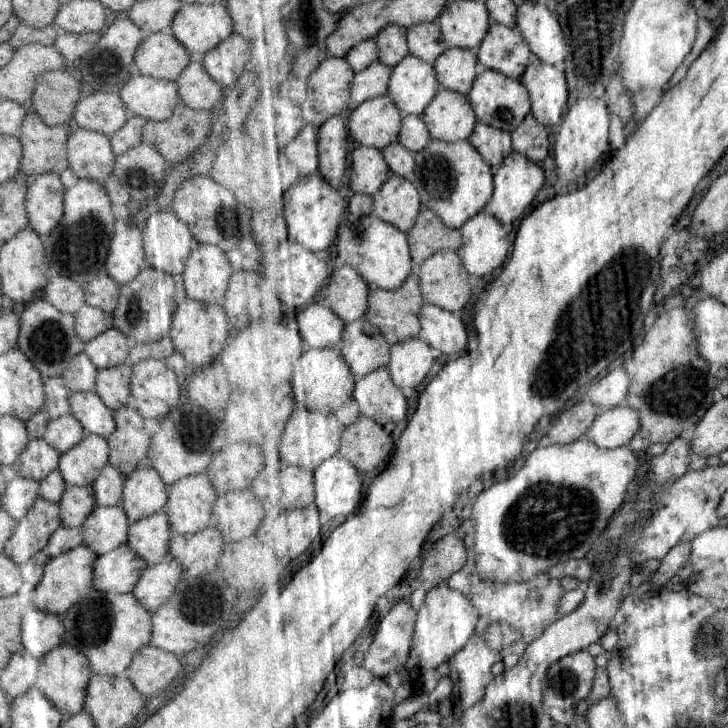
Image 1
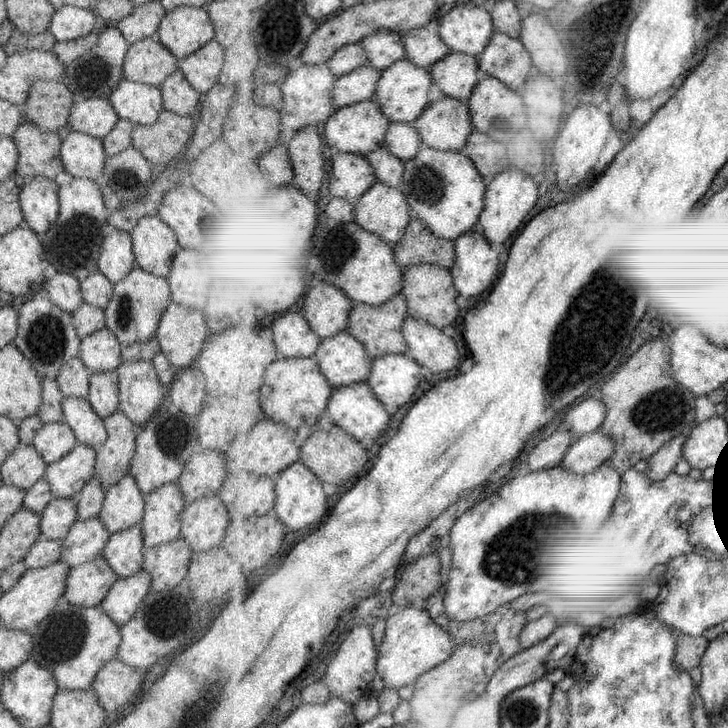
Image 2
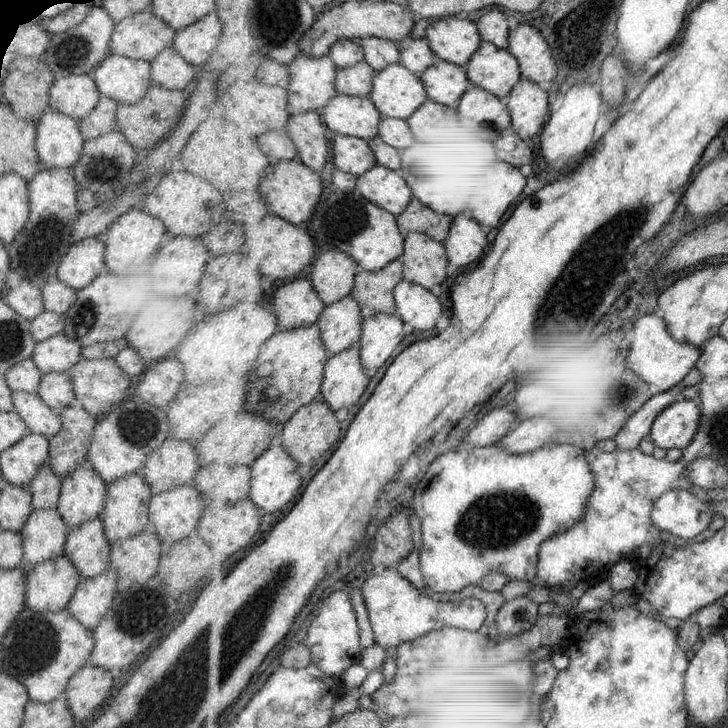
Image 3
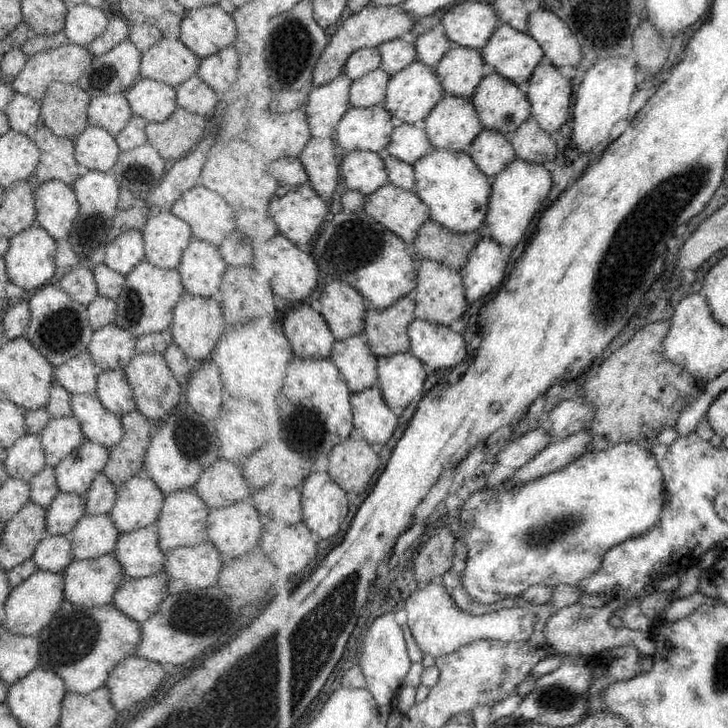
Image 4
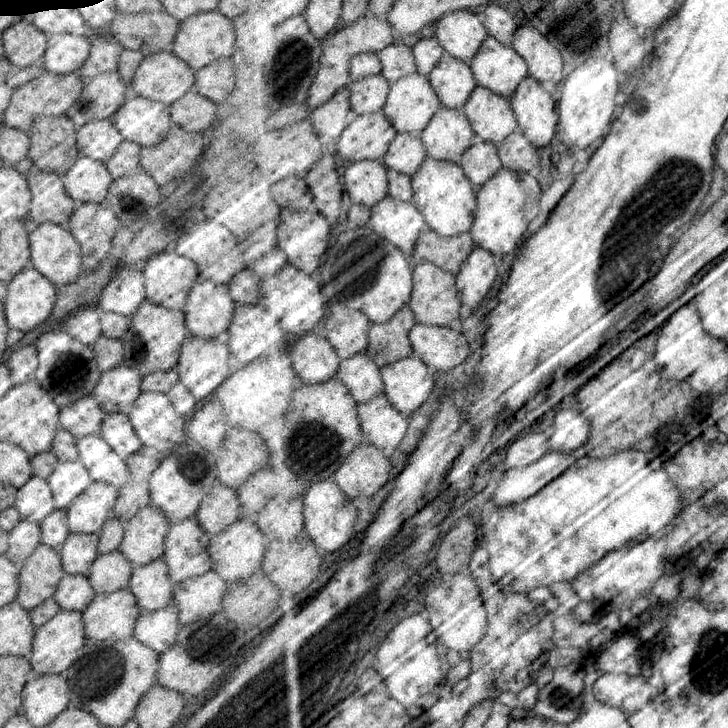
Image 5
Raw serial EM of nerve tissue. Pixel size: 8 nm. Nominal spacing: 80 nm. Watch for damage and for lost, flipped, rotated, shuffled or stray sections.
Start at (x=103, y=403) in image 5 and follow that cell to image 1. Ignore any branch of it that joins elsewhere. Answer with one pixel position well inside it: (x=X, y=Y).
(x=111, y=347)

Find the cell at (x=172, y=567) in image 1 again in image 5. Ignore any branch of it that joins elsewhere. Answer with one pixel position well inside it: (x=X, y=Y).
(x=157, y=630)

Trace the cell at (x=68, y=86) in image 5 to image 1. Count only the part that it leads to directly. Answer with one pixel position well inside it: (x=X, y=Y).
(x=15, y=82)

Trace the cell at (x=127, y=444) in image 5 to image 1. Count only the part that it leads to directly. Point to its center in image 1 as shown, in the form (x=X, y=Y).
(x=111, y=386)

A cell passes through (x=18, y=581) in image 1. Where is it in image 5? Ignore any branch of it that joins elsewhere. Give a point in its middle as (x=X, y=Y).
(x=10, y=632)

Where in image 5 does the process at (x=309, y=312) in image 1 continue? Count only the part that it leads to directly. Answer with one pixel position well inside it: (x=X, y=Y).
(x=316, y=361)

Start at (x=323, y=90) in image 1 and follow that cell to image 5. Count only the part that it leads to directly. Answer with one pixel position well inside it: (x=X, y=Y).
(x=331, y=119)

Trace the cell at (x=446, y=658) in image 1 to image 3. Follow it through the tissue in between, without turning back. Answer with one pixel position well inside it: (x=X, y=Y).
(x=398, y=608)

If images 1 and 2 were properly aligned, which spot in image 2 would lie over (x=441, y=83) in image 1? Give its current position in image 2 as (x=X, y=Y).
(x=436, y=88)

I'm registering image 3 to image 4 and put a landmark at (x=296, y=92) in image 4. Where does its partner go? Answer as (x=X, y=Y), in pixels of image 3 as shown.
(x=281, y=67)

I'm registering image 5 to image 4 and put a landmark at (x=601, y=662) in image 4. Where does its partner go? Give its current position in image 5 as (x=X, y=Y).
(x=599, y=660)

